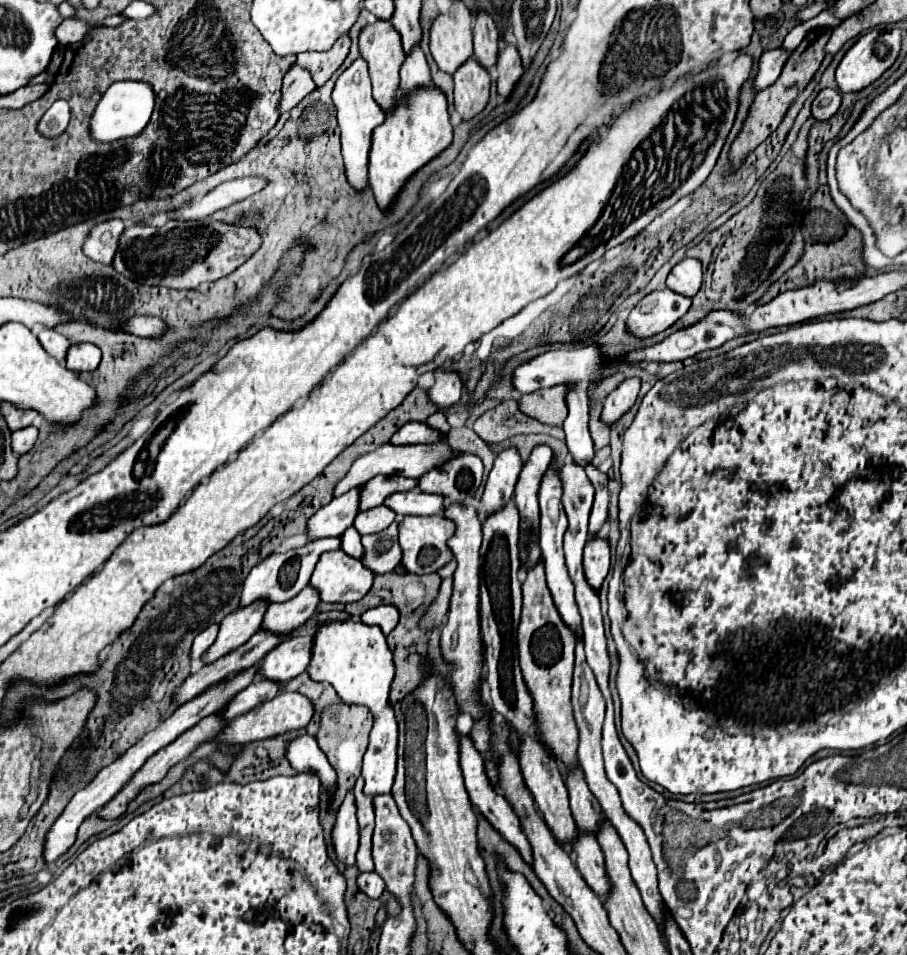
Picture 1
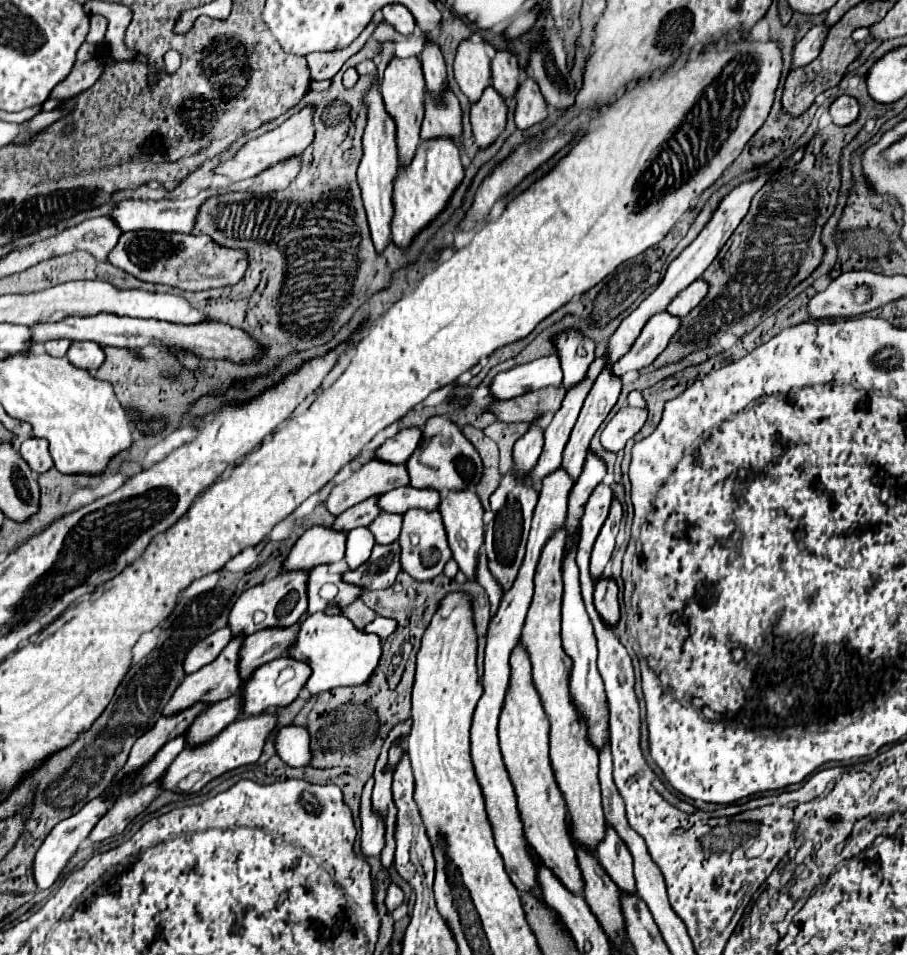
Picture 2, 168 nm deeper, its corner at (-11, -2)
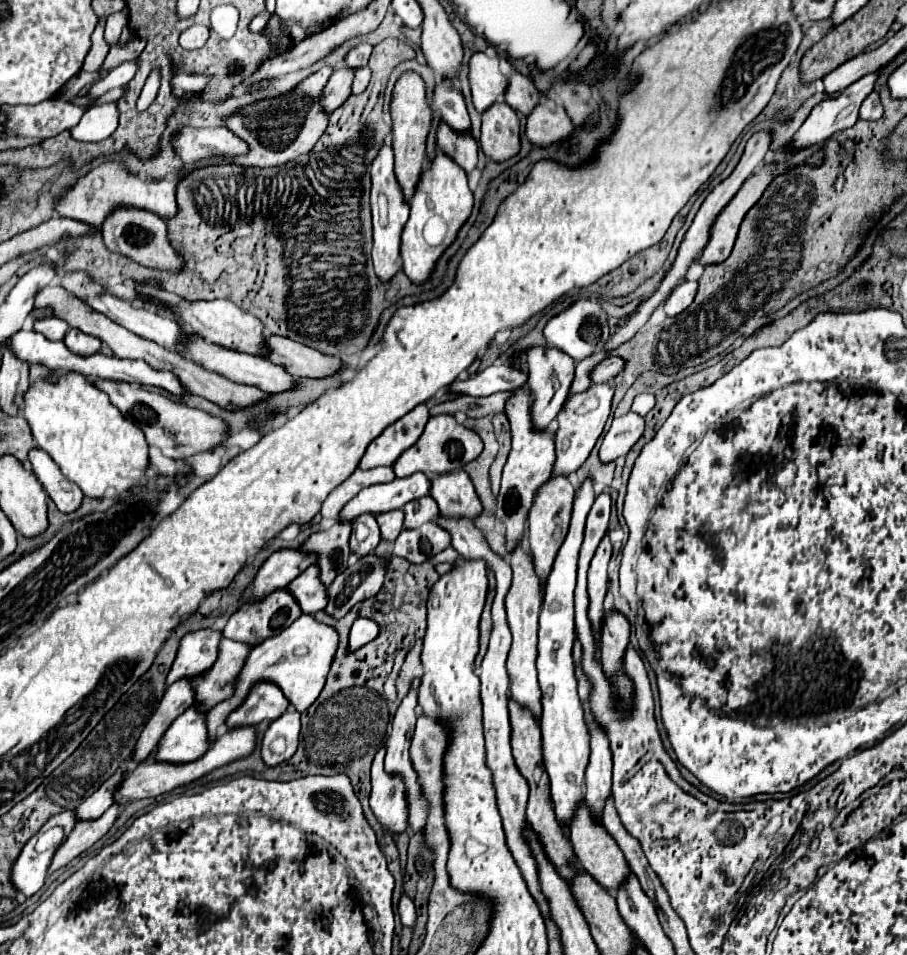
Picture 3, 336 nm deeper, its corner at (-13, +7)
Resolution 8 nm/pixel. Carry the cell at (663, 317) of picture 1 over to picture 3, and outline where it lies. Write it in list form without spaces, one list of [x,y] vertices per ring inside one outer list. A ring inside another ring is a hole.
[[[607,357],[589,371],[589,379],[591,383],[605,383],[605,381],[611,381],[621,369],[623,369],[623,359]]]

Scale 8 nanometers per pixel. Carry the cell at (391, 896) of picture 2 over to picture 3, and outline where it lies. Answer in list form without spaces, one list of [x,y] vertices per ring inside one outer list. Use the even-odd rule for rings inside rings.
[[[403,895],[401,901],[399,901],[399,917],[401,917],[401,923],[405,927],[411,927],[413,929],[415,921],[417,921],[417,911],[415,911],[413,901],[407,895]]]

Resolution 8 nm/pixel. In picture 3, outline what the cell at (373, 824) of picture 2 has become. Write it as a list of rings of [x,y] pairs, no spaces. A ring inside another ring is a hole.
[[[385,745],[377,751],[371,767],[371,809],[379,823],[387,827],[391,833],[403,833],[409,827],[409,811],[407,811],[407,793],[401,775],[391,775],[383,767]]]

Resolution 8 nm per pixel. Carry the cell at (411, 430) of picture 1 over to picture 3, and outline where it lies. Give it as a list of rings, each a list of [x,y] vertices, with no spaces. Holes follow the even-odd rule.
[[[419,405],[413,411],[409,411],[403,419],[395,421],[375,441],[371,441],[359,467],[363,469],[385,467],[385,465],[391,467],[395,459],[403,453],[403,449],[409,449],[421,437],[427,419],[429,419],[427,405]]]

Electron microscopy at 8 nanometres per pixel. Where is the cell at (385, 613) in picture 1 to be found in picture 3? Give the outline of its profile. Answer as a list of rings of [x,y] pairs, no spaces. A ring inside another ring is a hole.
[[[365,617],[355,619],[351,631],[349,631],[349,651],[357,651],[359,647],[367,645],[369,641],[373,641],[379,633],[379,625],[375,621],[369,621]]]

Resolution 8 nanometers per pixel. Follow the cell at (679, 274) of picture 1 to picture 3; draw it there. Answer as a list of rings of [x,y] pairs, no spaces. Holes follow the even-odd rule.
[[[683,281],[681,285],[675,287],[675,291],[669,295],[669,299],[665,301],[663,309],[669,317],[675,317],[679,315],[681,311],[685,311],[691,303],[693,303],[693,297],[697,293],[697,281]]]

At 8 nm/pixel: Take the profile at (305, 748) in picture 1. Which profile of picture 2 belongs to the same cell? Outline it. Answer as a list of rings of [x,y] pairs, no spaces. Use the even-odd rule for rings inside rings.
[[[285,726],[275,740],[277,754],[289,766],[307,766],[313,760],[311,738],[303,726]]]

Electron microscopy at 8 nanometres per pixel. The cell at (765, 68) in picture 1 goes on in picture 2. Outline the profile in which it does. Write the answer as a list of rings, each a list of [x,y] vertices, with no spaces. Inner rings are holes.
[[[819,24],[819,26],[813,26],[813,28],[795,44],[793,56],[791,56],[791,70],[807,66],[807,64],[813,62],[815,56],[819,56],[821,46],[823,46],[823,40],[825,40],[825,34],[827,34],[827,26]]]

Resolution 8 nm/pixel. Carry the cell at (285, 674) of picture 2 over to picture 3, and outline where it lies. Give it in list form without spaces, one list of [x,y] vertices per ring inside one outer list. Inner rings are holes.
[[[259,683],[259,687],[255,687],[255,691],[251,691],[251,695],[245,699],[243,707],[235,709],[229,717],[227,717],[227,729],[237,729],[237,727],[251,727],[251,725],[259,725],[263,721],[275,721],[279,719],[289,707],[289,701],[285,699],[285,695],[279,691],[279,687],[275,687],[273,683]]]

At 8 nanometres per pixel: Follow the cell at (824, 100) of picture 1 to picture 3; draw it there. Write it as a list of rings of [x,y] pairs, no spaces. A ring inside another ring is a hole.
[[[873,91],[863,103],[861,103],[861,111],[859,117],[861,119],[879,119],[883,115],[883,105],[879,101],[879,95]]]

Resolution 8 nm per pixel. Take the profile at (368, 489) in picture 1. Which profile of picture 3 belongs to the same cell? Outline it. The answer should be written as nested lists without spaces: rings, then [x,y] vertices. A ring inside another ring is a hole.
[[[335,523],[329,531],[313,533],[299,551],[317,555],[317,567],[319,567],[319,579],[323,585],[331,585],[333,579],[347,569],[349,561],[349,535],[351,535],[351,523]]]

